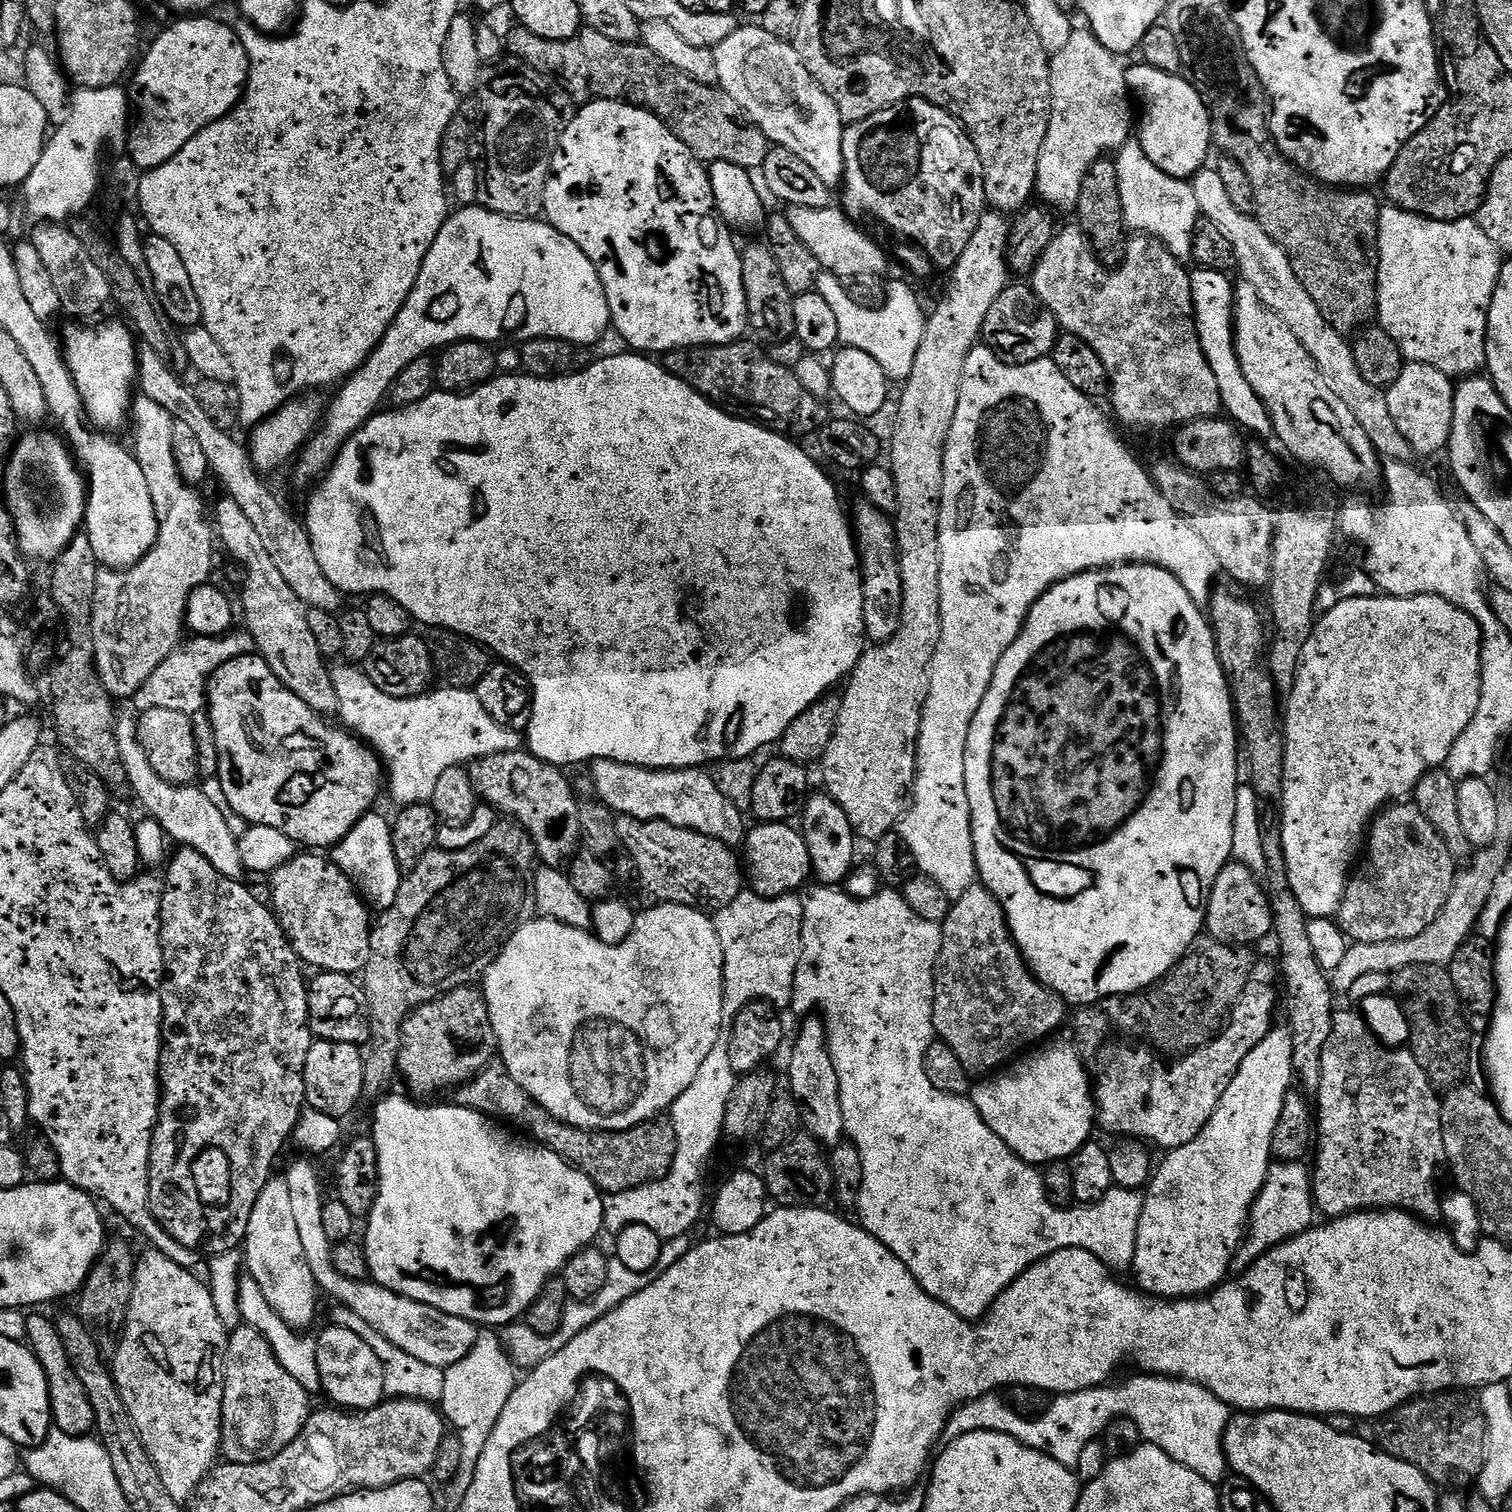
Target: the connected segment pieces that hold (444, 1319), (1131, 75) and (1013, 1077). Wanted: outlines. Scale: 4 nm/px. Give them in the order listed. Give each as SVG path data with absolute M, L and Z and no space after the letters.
M300 1158L283 1173L282 1179L290 1190L294 1218L298 1235L302 1242L302 1250L306 1253L306 1262L310 1266L310 1274L314 1274L314 1282L321 1293L336 1299L341 1308L349 1308L358 1318L363 1318L378 1334L394 1342L398 1350L406 1350L418 1362L426 1362L426 1366L449 1368L454 1362L462 1362L470 1350L474 1350L474 1342L478 1342L481 1329L466 1318L458 1318L454 1314L446 1314L434 1306L426 1306L422 1302L414 1302L414 1298L406 1298L402 1294L394 1294L381 1284L367 1280L351 1280L346 1278L334 1266L332 1257L333 1245L326 1238L326 1221L322 1218L322 1206L326 1199L324 1188L320 1185L320 1172L311 1164L311 1159Z
M1143 62L1129 65L1125 72L1129 91L1149 100L1148 114L1138 124L1138 139L1146 156L1163 173L1190 180L1205 167L1208 152L1212 150L1211 120L1200 92L1183 75L1155 70Z
M1071 1039L1055 1040L981 1079L970 1092L972 1104L986 1126L1006 1142L1017 1158L1033 1166L1047 1166L1075 1156L1083 1144L1093 1139L1092 1127L1098 1124L1094 1084L1090 1072L1088 1076L1084 1069L1080 1051Z

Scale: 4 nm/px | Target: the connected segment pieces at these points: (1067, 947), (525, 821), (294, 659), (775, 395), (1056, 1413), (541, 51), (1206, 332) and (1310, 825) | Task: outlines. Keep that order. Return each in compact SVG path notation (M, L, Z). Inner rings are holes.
M1118 564L1114 568L1101 568L1094 572L1083 572L1077 576L1058 582L1030 610L1018 638L1002 654L998 666L994 670L994 678L986 690L986 698L982 698L982 706L978 706L978 714L974 714L974 722L970 722L970 734L966 738L966 794L972 811L972 845L976 855L976 870L979 883L991 890L994 898L1002 906L1008 919L1008 929L1020 947L1024 960L1038 980L1055 992L1061 1000L1072 1006L1096 1004L1111 996L1129 996L1131 992L1141 992L1151 984L1157 984L1186 953L1192 949L1195 940L1199 940L1205 931L1204 915L1208 909L1210 890L1214 886L1214 878L1232 860L1232 843L1234 842L1234 806L1236 790L1242 776L1242 768L1236 765L1238 760L1238 725L1236 710L1232 706L1232 691L1228 689L1228 679L1224 677L1224 667L1216 653L1216 638L1212 634L1209 617L1202 613L1201 605L1186 594L1186 586L1174 578L1172 572L1159 568L1156 564Z
M527 750L519 752L499 752L493 756L483 756L480 760L472 761L468 773L477 797L484 800L492 808L501 812L501 817L515 822L525 828L536 844L536 853L541 865L549 868L567 869L576 857L582 844L580 835L580 806L581 801L576 800L576 792L572 789L570 781L564 777L563 767L542 762L542 758L532 755Z
M223 498L216 504L214 532L224 543L224 548L240 563L244 571L244 593L240 600L244 603L246 630L254 638L256 652L263 658L270 670L289 688L306 706L310 706L320 716L332 718L340 711L338 694L334 692L334 682L326 658L318 650L318 642L310 630L308 607L290 590L290 585L282 578L278 566L274 566L258 529L250 523L250 518L231 498Z
M741 338L731 344L679 348L663 353L662 367L739 420L749 420L792 438L815 437L830 418L829 405L814 398L814 394L798 382L793 369L778 366L759 343L753 343L748 338Z
M1136 1374L1133 1380L1128 1380L1125 1384L1115 1384L1057 1395L1053 1399L1050 1410L1045 1416L1039 1418L1019 1416L999 1395L981 1396L979 1400L972 1400L963 1408L957 1408L952 1413L946 1432L952 1438L964 1436L967 1432L1005 1432L1018 1442L1054 1457L1058 1462L1062 1462L1062 1466L1075 1469L1080 1455L1087 1450L1088 1443L1095 1436L1097 1439L1110 1421L1123 1418L1132 1420L1134 1426L1138 1426L1143 1443L1158 1446L1158 1450L1170 1454L1170 1458L1174 1458L1174 1462L1182 1462L1182 1466L1186 1466L1190 1470L1194 1470L1194 1474L1206 1478L1206 1482L1219 1485L1229 1475L1228 1459L1224 1457L1224 1435L1230 1419L1230 1409L1227 1404L1222 1402L1222 1398L1218 1398L1213 1392L1194 1382L1174 1380L1171 1376Z
M519 26L513 28L508 40L506 36L507 51L509 48L512 51L509 53L515 59L538 70L541 76L556 82L561 80L568 87L569 94L577 96L580 102L622 100L626 104L633 104L635 108L645 108L647 112L653 112L659 120L663 120L664 125L705 165L731 162L734 166L749 170L763 169L770 142L763 130L742 110L742 106L738 106L738 102L716 84L703 84L690 78L690 74L682 74L682 70L674 70L674 66L662 62L662 58L658 58L658 54L654 54L654 50L650 50L643 42L614 42L614 38L606 38L606 34L591 30L581 30L569 40L551 40L538 38L538 34L530 34L530 30Z
M1197 267L1195 271L1191 273L1192 314L1200 345L1206 354L1206 362L1210 362L1210 370L1214 370L1214 379L1218 381L1218 394L1223 411L1241 429L1249 428L1256 435L1253 437L1271 437L1273 435L1272 419L1268 416L1268 407L1262 402L1262 398L1258 398L1258 394L1254 394L1254 386L1246 382L1246 374L1242 374L1242 366L1236 357L1232 327L1233 281L1228 281L1229 277L1225 273L1215 272L1209 268Z
M1377 594L1375 596L1355 596L1349 600L1338 602L1338 606L1334 606L1328 612L1323 613L1313 623L1312 633L1306 642L1306 646L1302 646L1302 658L1298 662L1298 674L1296 681L1292 687L1292 691L1287 693L1288 710L1282 716L1282 727L1284 730L1284 805L1282 806L1282 850L1286 858L1286 874L1290 882L1290 890L1294 890L1294 898L1298 898L1298 906L1302 906L1302 910L1309 918L1332 918L1335 917L1340 904L1344 901L1344 891L1350 879L1350 873L1353 871L1354 865L1357 863L1358 857L1361 855L1362 849L1366 844L1366 833L1373 820L1376 819L1378 813L1389 807L1393 802L1404 802L1415 793L1418 782L1426 773L1439 769L1446 762L1446 758L1450 754L1450 746L1454 746L1454 742L1458 742L1458 734L1462 734L1462 730L1470 724L1470 718L1474 716L1474 710L1478 708L1478 698L1480 697L1480 627L1474 622L1472 616L1466 614L1461 608L1458 608L1446 602L1446 598L1441 596L1385 596Z

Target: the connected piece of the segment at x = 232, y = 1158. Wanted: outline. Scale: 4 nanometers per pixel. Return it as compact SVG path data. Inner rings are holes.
M180 846L167 861L168 876L164 880L164 895L160 897L160 945L164 951L164 982L160 990L164 1007L164 1027L160 1045L160 1117L152 1135L152 1149L148 1163L148 1211L151 1219L160 1224L181 1244L192 1252L201 1252L205 1258L221 1256L237 1251L244 1243L244 1235L250 1226L250 1214L254 1214L254 1202L262 1194L268 1181L273 1179L272 1163L280 1156L284 1143L293 1139L299 1122L304 1099L304 1071L306 1054L314 1043L314 1035L308 1018L309 985L304 980L305 969L288 936L282 930L276 913L239 880L225 880L198 850Z

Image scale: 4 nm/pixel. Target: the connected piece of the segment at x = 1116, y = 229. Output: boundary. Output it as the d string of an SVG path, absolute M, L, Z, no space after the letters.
M1115 159L1095 160L1090 166L1090 170L1086 170L1086 178L1082 178L1082 190L1078 194L1074 216L1080 219L1078 227L1087 238L1096 260L1109 270L1119 267L1125 260L1125 250L1130 236L1124 222Z

